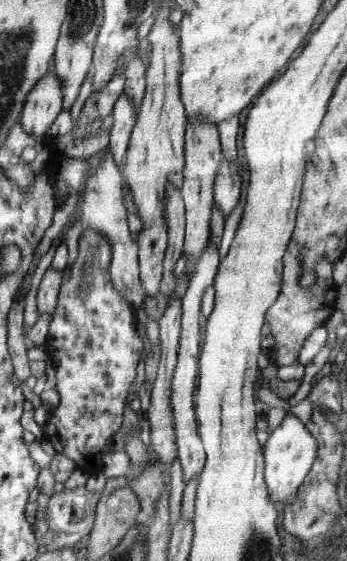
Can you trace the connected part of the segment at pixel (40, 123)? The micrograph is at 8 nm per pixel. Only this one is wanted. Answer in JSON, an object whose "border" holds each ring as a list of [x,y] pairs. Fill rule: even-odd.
{"border":[[[53,68],[48,69],[48,73],[42,75],[26,95],[21,112],[22,127],[34,138],[45,137],[62,111],[62,102],[64,102],[64,83]]]}

